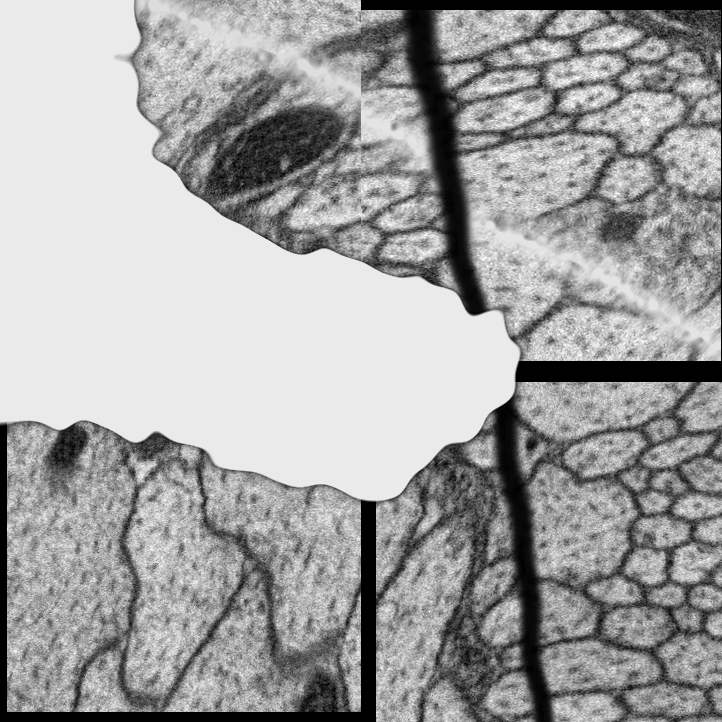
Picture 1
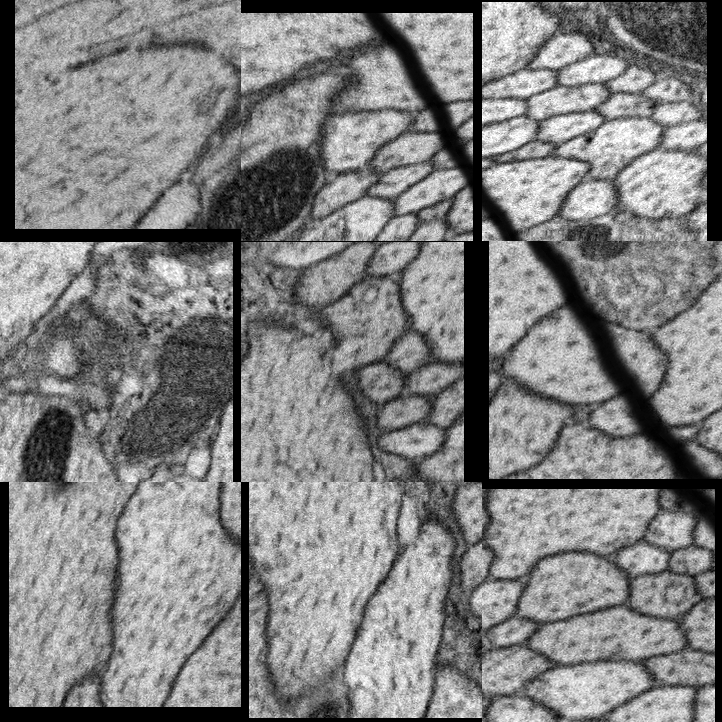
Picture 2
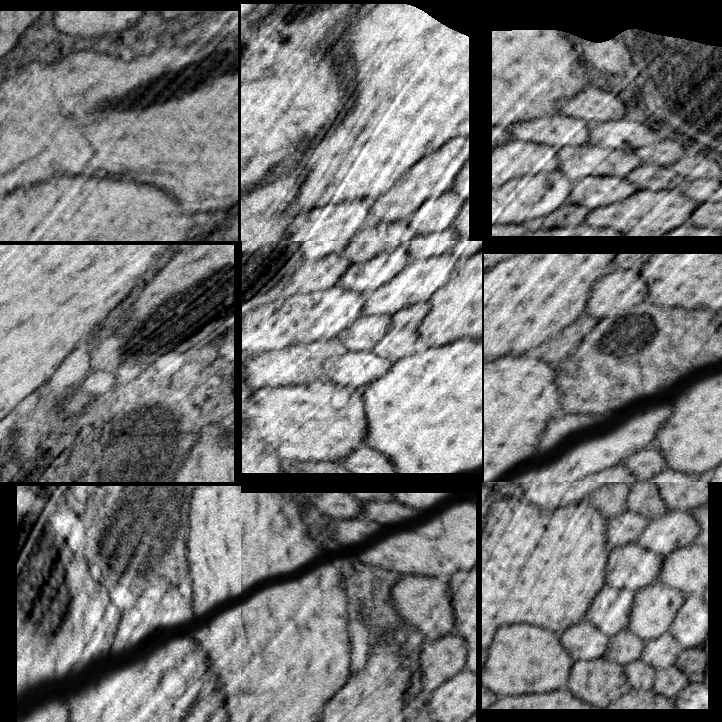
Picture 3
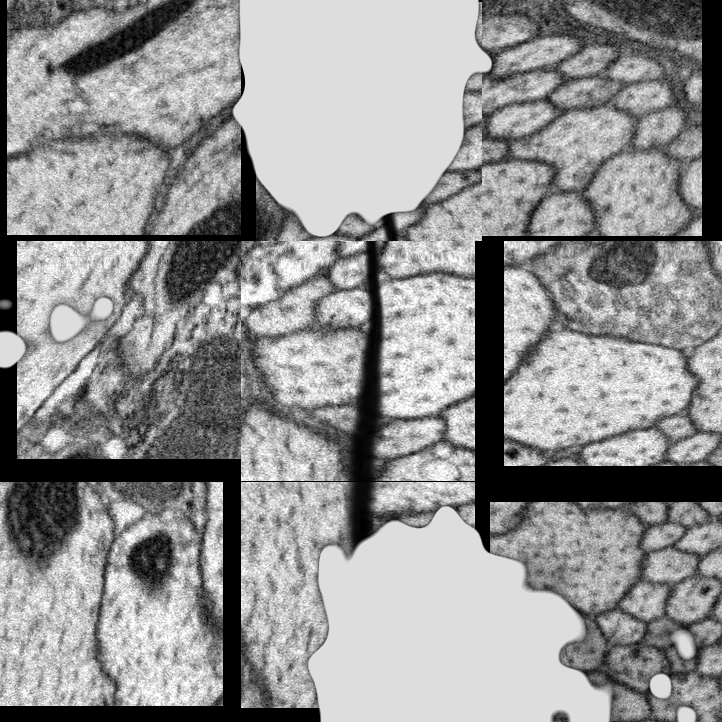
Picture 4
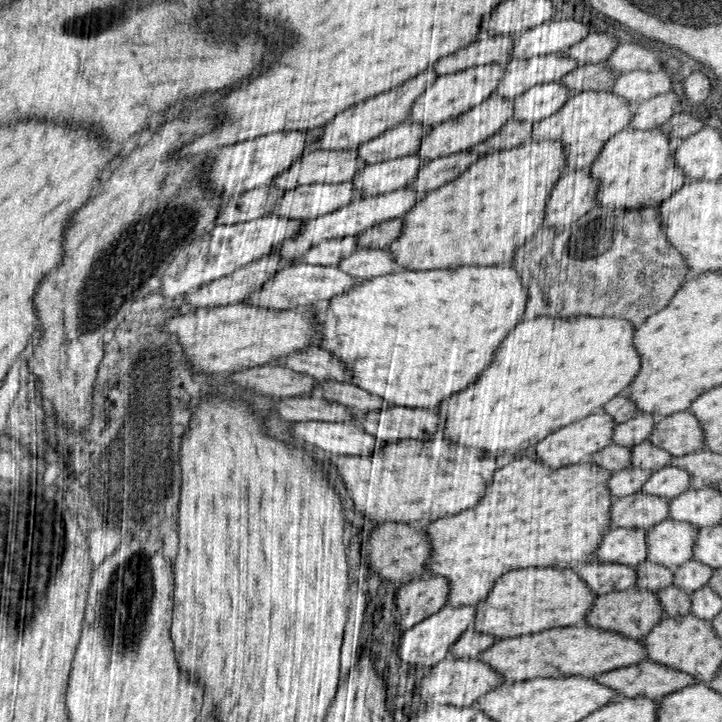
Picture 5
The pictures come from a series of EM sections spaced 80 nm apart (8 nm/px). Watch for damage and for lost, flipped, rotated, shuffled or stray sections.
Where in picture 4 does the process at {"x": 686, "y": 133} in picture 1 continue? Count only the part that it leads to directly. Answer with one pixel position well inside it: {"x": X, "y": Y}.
{"x": 631, "y": 200}

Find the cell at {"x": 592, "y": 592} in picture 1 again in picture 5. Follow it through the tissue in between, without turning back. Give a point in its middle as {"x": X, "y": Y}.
{"x": 602, "y": 578}

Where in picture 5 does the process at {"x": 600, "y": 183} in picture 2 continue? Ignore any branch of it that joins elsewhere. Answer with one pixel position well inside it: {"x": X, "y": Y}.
{"x": 573, "y": 194}

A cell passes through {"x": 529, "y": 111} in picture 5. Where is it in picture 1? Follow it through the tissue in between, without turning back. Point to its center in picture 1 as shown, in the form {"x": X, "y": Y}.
{"x": 579, "y": 100}

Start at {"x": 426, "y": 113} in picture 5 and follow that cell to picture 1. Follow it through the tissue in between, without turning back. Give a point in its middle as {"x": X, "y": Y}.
{"x": 493, "y": 83}

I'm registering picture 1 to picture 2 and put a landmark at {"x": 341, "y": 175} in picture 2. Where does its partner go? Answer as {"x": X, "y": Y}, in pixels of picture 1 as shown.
{"x": 359, "y": 144}

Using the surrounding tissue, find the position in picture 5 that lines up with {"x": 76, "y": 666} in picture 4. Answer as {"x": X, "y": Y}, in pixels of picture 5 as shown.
{"x": 52, "y": 710}

